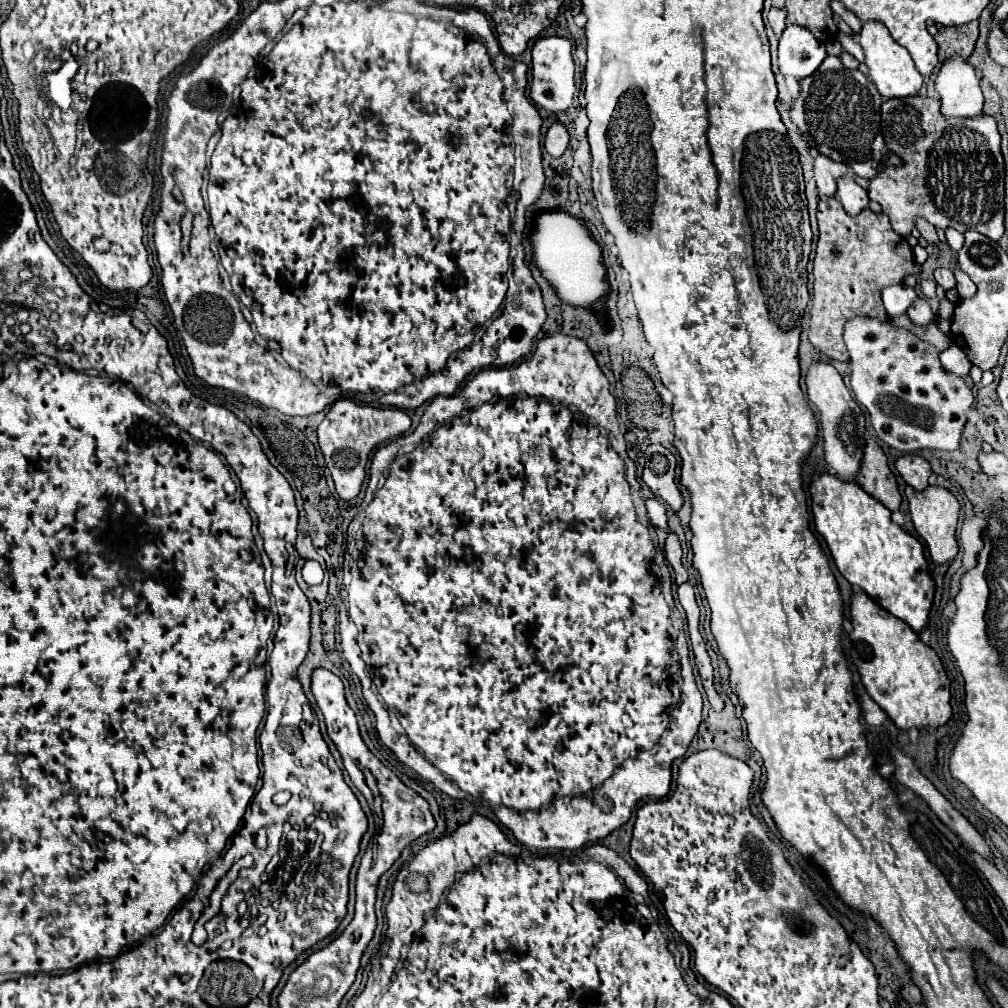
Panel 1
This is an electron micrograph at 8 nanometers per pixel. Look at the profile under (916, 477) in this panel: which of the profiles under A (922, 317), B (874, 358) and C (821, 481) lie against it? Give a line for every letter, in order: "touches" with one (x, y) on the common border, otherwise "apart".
A: apart
B: touches (909, 452)
C: apart

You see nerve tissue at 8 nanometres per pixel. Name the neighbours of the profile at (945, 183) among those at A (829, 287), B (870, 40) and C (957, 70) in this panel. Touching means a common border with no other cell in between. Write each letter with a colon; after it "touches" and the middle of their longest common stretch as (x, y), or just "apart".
A: touches (891, 226)
B: touches (903, 96)
C: touches (954, 116)

